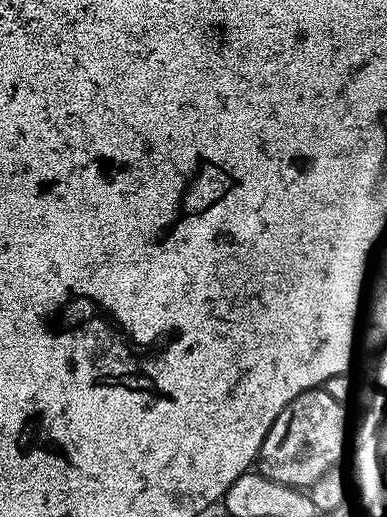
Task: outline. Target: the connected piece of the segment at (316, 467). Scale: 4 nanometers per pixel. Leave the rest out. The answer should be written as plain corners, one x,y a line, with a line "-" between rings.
323,387
298,394
298,398
291,400
277,414
262,442
258,457
260,475
279,484
289,484
291,488
311,488
318,478
322,478
322,474
341,463
344,447
350,444
348,412
349,409
334,402

